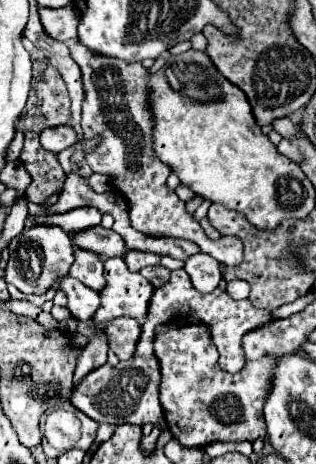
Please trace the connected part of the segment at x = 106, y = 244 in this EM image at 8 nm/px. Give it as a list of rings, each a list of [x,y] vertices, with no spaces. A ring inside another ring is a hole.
[[[93,227],[87,231],[77,233],[75,237],[75,245],[81,249],[87,249],[91,253],[101,255],[103,259],[109,257],[123,257],[127,253],[123,237],[117,235],[113,229],[103,229],[103,227]]]

